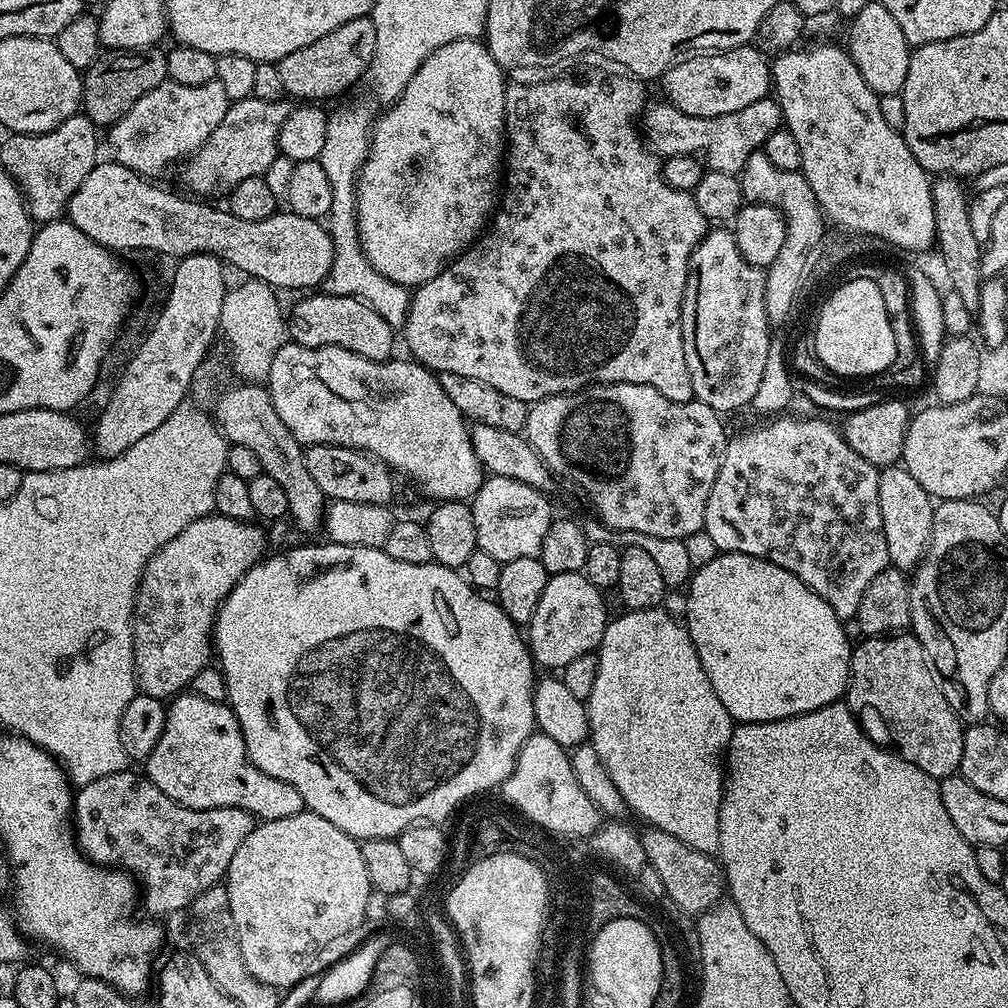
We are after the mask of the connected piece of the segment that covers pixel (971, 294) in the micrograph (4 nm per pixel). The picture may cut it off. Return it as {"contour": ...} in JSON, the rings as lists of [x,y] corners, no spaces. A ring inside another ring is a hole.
{"contour":[[[937,175],[932,180],[932,201],[934,202],[934,226],[936,227],[935,247],[940,248],[940,260],[944,263],[944,272],[948,275],[951,291],[956,292],[966,302],[966,306],[974,310],[980,301],[980,285],[984,283],[986,277],[982,272],[982,258],[984,249],[974,238],[973,227],[970,226],[970,214],[968,213],[970,196],[964,193],[964,188],[959,179],[955,176]]]}

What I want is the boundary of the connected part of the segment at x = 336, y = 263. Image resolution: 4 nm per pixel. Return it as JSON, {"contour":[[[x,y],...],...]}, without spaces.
{"contour":[[[360,96],[353,104],[334,111],[328,117],[326,126],[326,142],[322,145],[319,162],[322,170],[326,170],[326,178],[332,187],[332,205],[322,223],[330,234],[330,242],[334,246],[334,258],[330,270],[326,274],[322,288],[329,296],[349,296],[361,300],[374,314],[386,318],[386,322],[394,330],[403,329],[404,319],[408,313],[409,289],[398,282],[390,282],[366,258],[360,250],[360,231],[356,225],[356,181],[360,175],[360,167],[368,156],[368,145],[372,139],[374,117],[378,107],[368,96]]]}

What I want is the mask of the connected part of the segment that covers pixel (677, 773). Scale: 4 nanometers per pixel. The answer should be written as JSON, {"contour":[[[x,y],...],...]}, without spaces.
{"contour":[[[663,607],[624,610],[621,616],[609,619],[598,649],[598,678],[594,678],[594,690],[586,701],[588,734],[629,813],[641,816],[645,825],[674,834],[694,850],[716,854],[720,850],[718,818],[734,721],[714,694],[687,627],[664,611]]]}

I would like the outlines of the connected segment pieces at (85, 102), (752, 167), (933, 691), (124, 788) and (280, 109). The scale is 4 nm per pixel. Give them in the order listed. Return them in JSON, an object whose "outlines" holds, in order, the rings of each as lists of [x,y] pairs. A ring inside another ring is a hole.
{"outlines":[[[[159,47],[154,48],[127,48],[126,50],[108,50],[99,56],[89,68],[83,69],[84,95],[82,97],[82,112],[92,119],[97,126],[111,126],[118,123],[138,102],[138,98],[146,98],[150,90],[168,79],[166,70],[166,55]]],[[[764,151],[750,154],[746,166],[739,172],[740,185],[745,201],[750,204],[772,204],[780,209],[786,222],[786,242],[782,242],[782,250],[778,250],[778,258],[766,270],[766,309],[772,317],[779,318],[788,312],[789,297],[792,296],[799,283],[800,273],[803,269],[803,259],[808,256],[812,243],[819,236],[820,228],[826,222],[818,198],[806,182],[804,173],[794,170],[781,170],[774,166],[770,158],[766,158]]],[[[889,634],[887,636],[870,636],[861,639],[861,641],[861,644],[857,643],[852,649],[852,669],[848,675],[846,703],[852,709],[852,713],[856,715],[857,720],[860,721],[860,726],[863,728],[864,733],[875,744],[895,752],[897,756],[902,757],[906,762],[918,766],[918,770],[926,770],[926,774],[937,778],[957,775],[962,762],[962,738],[964,737],[965,725],[957,718],[956,712],[950,706],[950,702],[946,702],[946,698],[936,681],[936,673],[933,672],[932,665],[928,663],[928,655],[925,654],[924,647],[918,642],[918,638],[911,634]]],[[[132,771],[94,778],[94,782],[83,785],[75,793],[71,814],[74,835],[80,851],[93,864],[119,868],[135,877],[142,885],[142,908],[148,911],[145,913],[152,918],[161,918],[183,908],[185,911],[206,890],[217,887],[225,879],[230,858],[234,858],[238,846],[246,842],[258,821],[246,808],[187,808],[162,794],[162,790],[158,790],[147,775],[140,773],[139,776]]],[[[249,98],[229,103],[226,118],[218,122],[218,130],[179,165],[180,180],[189,188],[187,191],[196,198],[212,198],[208,196],[214,195],[219,188],[231,190],[246,178],[264,176],[278,155],[278,134],[292,107],[287,99],[262,102]]]]}

